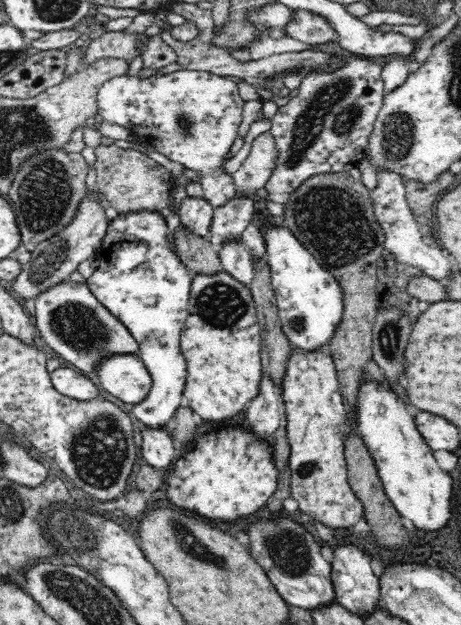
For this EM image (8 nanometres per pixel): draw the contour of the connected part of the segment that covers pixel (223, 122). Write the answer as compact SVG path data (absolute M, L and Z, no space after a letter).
M177 70L172 73L154 74L148 78L121 75L103 83L98 90L98 113L106 122L130 130L138 144L151 148L158 153L183 165L185 169L198 174L203 188L203 197L214 207L225 204L238 195L233 175L224 171L226 156L238 137L242 123L245 101L238 94L237 84L228 77L218 76L208 71Z

